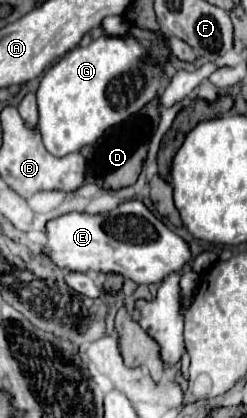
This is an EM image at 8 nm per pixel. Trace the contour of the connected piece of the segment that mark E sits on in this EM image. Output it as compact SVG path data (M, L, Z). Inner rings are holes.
M127 200L99 216L71 212L51 220L47 224L47 254L57 266L73 272L117 272L137 284L163 282L171 272L181 272L191 260L189 244L157 220L139 200Z

